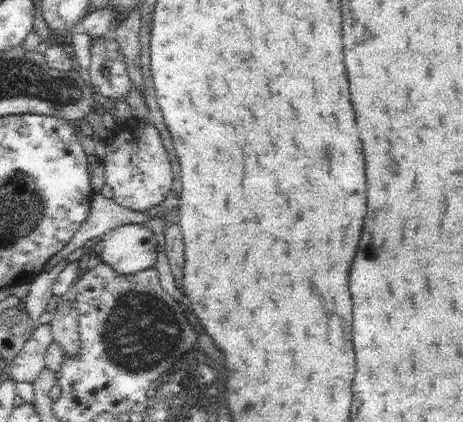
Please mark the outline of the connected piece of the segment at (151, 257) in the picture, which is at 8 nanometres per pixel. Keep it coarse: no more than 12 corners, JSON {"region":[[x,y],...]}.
{"region":[[124,224],[100,238],[116,273],[154,267],[158,240],[147,224]]}

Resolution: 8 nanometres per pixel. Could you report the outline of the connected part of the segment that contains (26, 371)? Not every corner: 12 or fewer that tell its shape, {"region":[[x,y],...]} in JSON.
{"region":[[37,324],[6,376],[34,382],[46,366],[50,324]]}

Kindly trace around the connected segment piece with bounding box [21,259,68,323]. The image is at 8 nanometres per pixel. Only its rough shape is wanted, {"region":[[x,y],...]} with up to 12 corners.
{"region":[[66,259],[30,281],[22,307],[31,320],[46,312]]}

